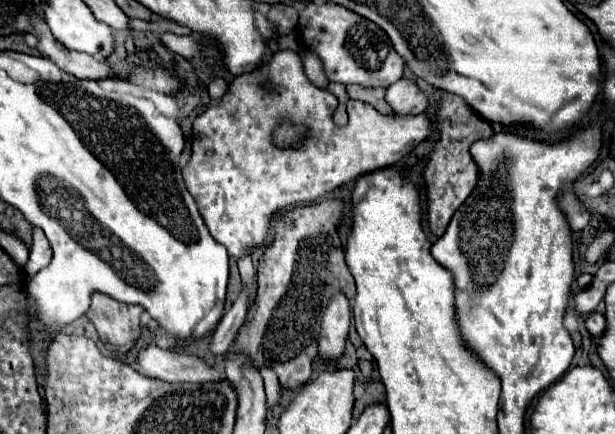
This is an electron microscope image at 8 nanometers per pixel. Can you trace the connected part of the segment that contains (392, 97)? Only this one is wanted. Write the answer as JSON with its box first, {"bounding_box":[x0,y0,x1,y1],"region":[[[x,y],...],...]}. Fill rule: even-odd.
{"bounding_box":[385,80,427,116],"region":[[[397,80],[391,84],[385,92],[385,100],[395,116],[421,114],[427,108],[427,96],[409,80]]]}

